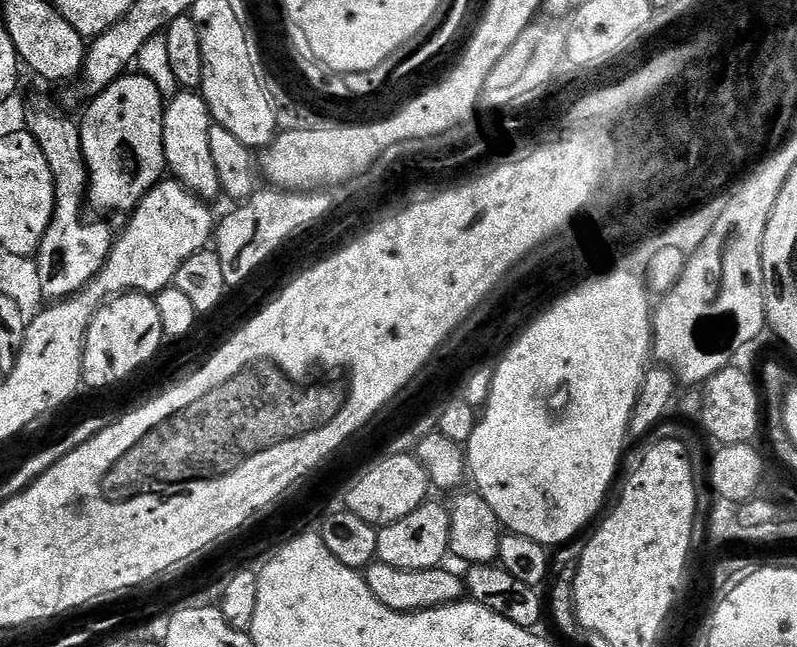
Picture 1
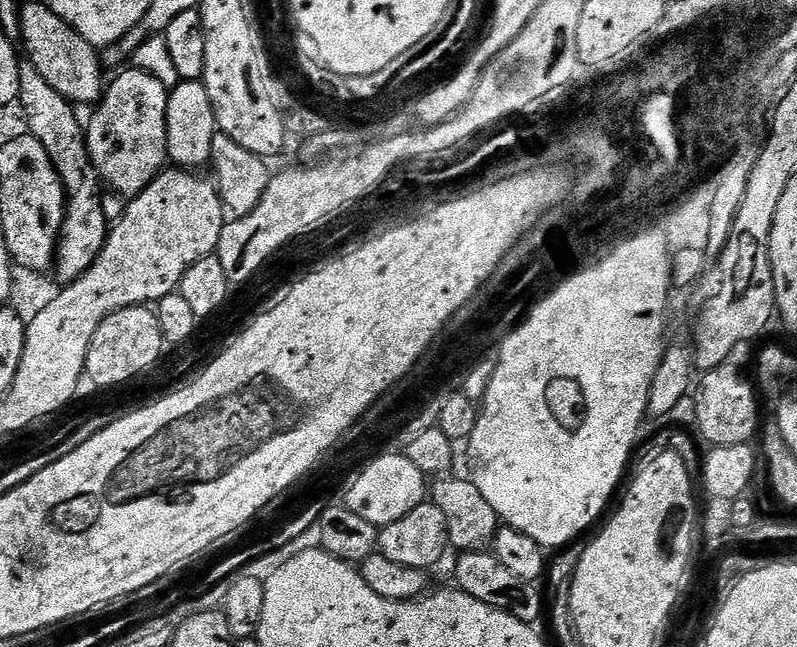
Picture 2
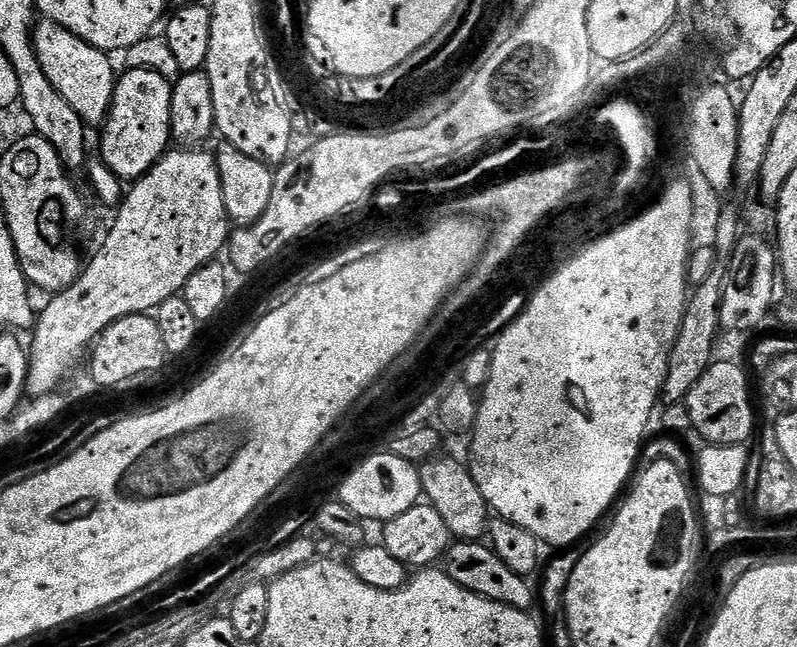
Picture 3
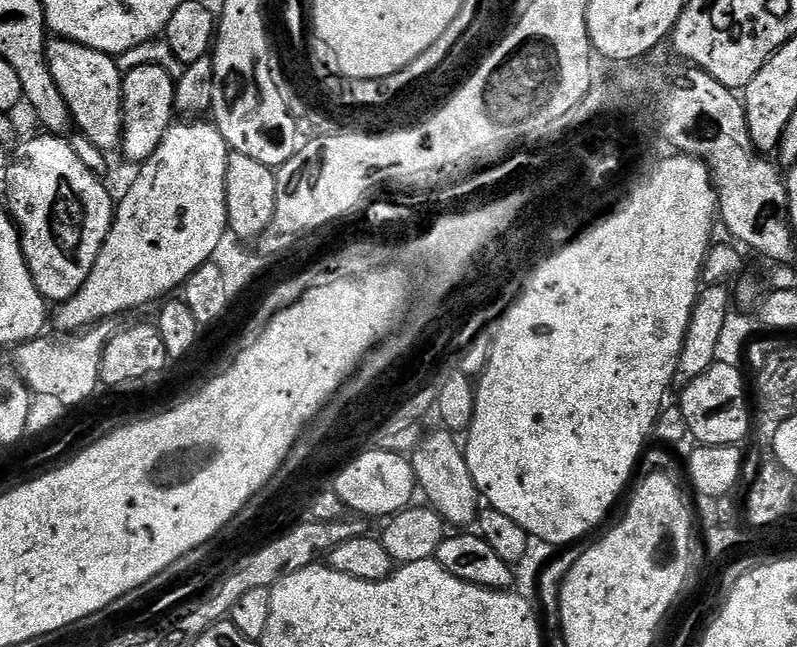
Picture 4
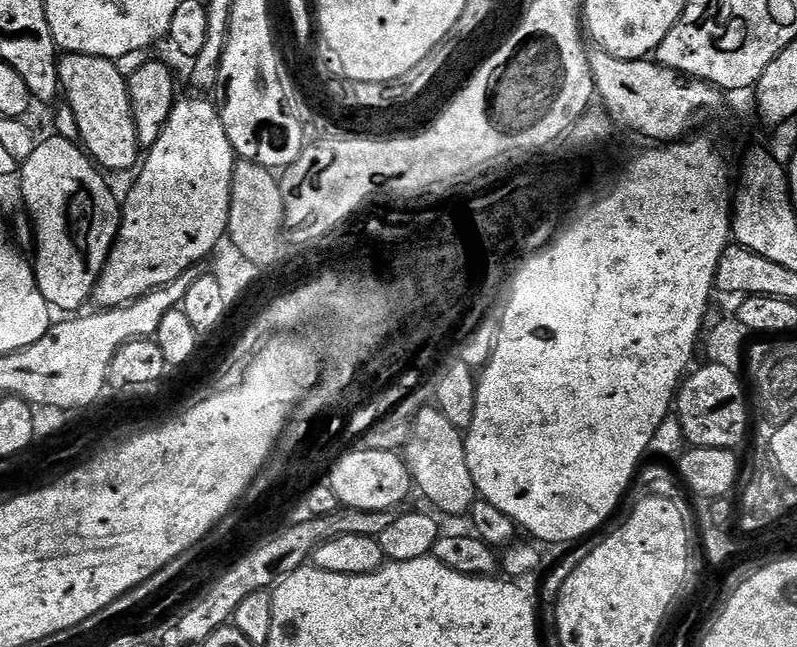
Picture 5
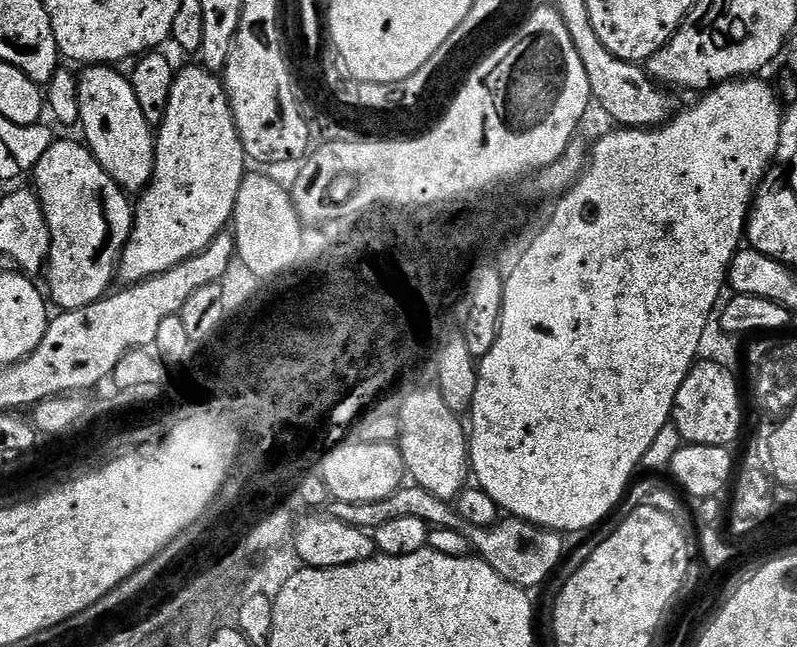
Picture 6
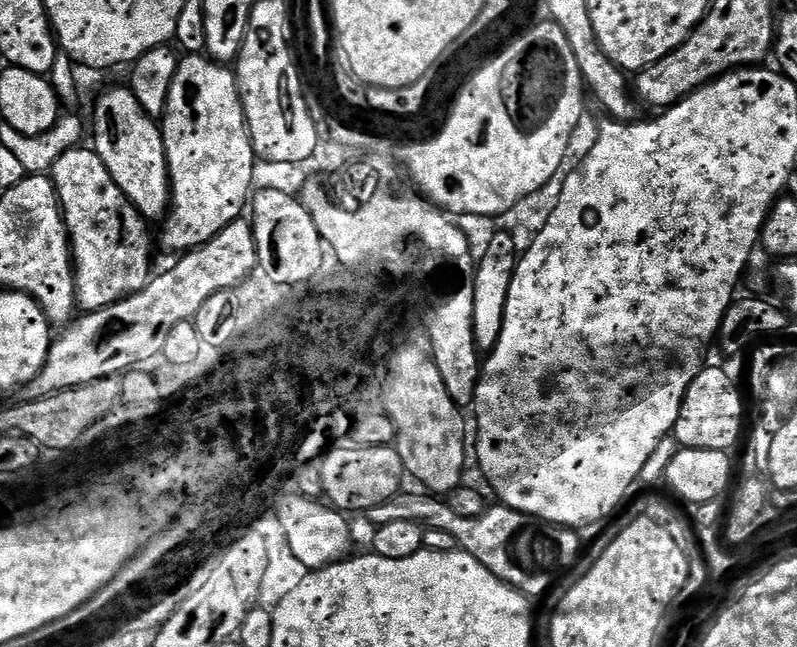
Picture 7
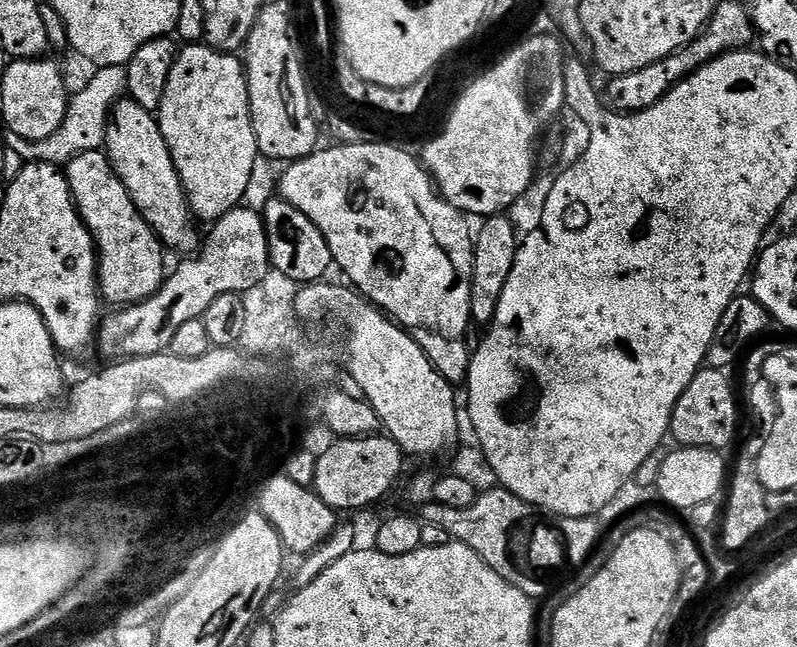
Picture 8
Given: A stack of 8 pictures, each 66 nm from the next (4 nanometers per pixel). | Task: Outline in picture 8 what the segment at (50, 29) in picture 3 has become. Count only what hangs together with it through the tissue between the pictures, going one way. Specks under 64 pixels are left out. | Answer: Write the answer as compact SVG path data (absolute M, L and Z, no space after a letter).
M131 98L121 100L112 109L110 123L104 133L104 148L112 169L118 174L122 186L126 186L134 206L142 218L146 218L165 249L184 252L180 254L195 253L201 247L202 236L196 233L197 225L190 213L174 158L166 146L166 138L162 138L159 119Z

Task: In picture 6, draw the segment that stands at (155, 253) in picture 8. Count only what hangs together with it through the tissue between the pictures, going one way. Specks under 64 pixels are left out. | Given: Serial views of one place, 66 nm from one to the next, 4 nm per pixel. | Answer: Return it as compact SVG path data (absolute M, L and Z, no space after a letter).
M53 139L34 169L34 191L50 234L46 292L51 303L65 312L104 299L113 287L112 279L117 279L120 256L132 233L134 215L133 201L124 189L102 170L90 149L76 140Z

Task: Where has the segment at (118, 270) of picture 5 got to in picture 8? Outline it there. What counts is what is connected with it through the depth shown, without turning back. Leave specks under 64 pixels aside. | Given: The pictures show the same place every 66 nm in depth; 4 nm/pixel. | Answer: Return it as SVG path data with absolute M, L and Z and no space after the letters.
M204 42L181 47L166 82L166 94L162 94L158 119L162 138L166 138L166 146L174 158L192 216L197 221L215 222L230 210L241 207L255 158L260 155L250 114L248 75L244 72L243 59L231 52L209 48Z

